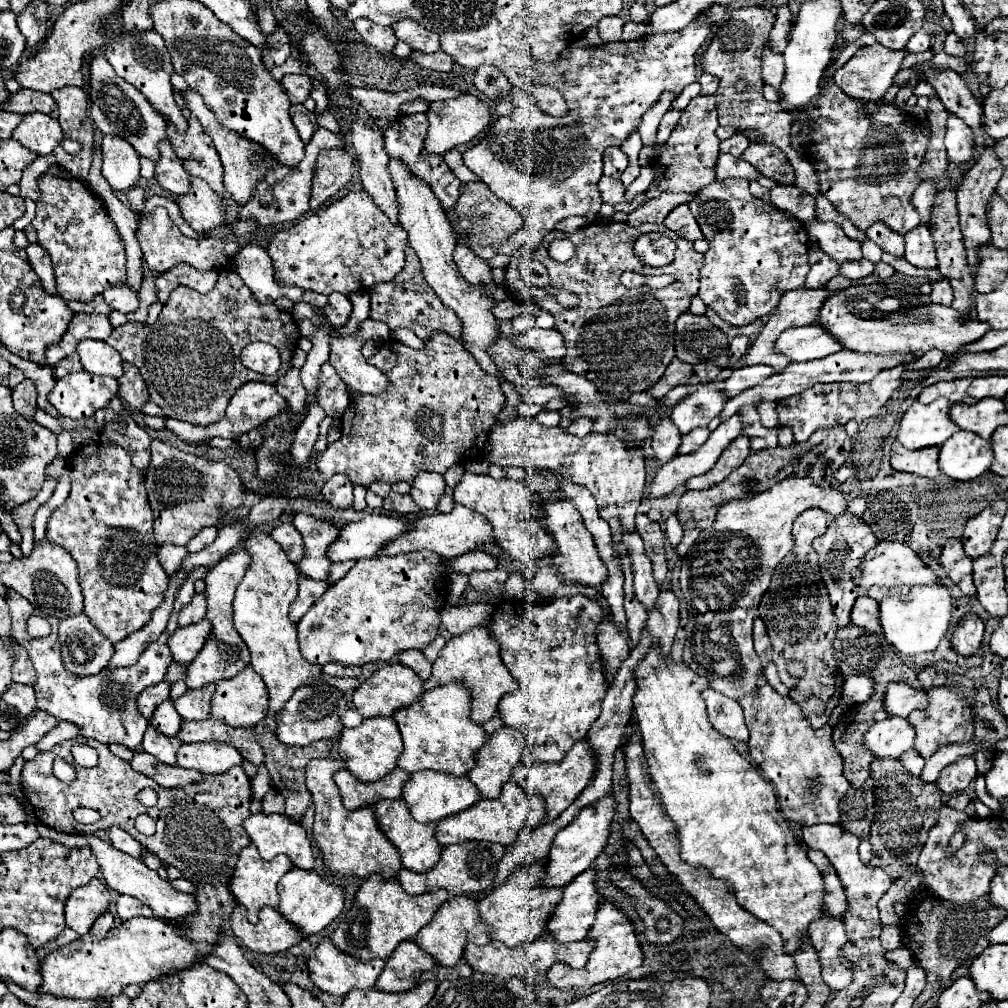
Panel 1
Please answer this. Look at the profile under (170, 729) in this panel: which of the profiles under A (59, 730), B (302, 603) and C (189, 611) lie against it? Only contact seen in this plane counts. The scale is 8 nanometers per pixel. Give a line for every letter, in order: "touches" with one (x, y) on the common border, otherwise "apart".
A: apart
B: apart
C: apart

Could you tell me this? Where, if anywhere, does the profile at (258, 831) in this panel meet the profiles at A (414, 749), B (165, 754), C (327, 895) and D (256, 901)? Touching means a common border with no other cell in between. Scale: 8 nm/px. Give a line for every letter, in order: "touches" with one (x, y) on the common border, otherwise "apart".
A: apart
B: apart
C: touches (302, 868)
D: touches (272, 857)

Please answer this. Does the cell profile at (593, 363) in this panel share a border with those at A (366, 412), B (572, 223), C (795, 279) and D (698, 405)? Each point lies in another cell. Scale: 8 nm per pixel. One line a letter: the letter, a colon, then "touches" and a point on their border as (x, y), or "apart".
A: apart
B: touches (573, 232)
C: touches (699, 274)
D: apart

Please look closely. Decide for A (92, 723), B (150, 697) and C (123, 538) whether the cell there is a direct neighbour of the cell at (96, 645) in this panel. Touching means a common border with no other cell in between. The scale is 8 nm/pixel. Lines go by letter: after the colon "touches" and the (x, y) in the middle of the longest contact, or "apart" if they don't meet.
A: touches (63, 662)
B: apart
C: touches (98, 628)

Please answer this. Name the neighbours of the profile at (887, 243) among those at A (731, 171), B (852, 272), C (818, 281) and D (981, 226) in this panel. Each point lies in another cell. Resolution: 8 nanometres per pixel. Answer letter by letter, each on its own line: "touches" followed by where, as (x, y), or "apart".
A: apart
B: apart
C: apart
D: apart

